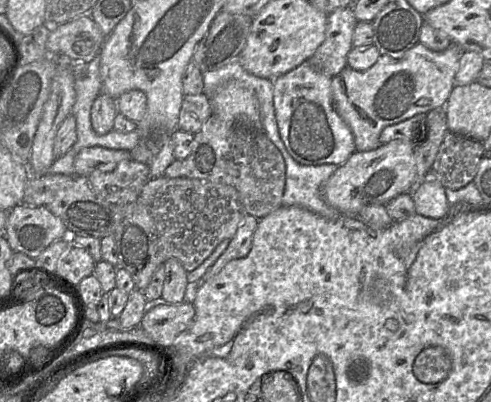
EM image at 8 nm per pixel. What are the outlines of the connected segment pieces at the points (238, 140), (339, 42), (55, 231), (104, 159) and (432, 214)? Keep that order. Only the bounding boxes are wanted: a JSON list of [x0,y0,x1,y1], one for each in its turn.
[[164,114,285,219],[307,6,358,77],[6,204,64,259],[74,146,131,175],[410,177,450,219]]

